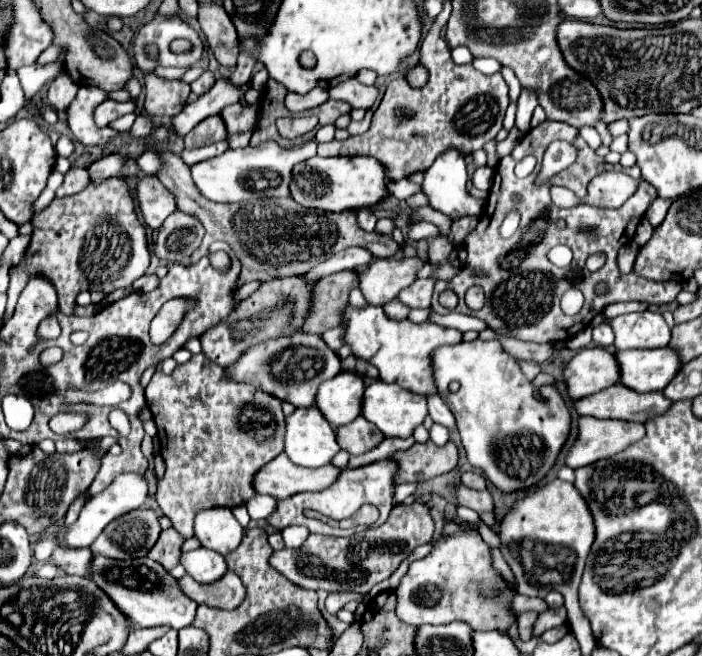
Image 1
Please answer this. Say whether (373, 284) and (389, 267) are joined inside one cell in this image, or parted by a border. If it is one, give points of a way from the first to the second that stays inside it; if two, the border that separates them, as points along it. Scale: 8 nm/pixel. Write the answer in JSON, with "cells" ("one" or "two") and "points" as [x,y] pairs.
{"cells":"one","points":[[381,276]]}

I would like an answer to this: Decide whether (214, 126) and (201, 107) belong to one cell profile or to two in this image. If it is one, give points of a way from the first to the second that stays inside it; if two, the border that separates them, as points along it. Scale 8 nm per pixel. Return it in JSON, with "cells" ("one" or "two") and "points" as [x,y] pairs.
{"cells":"two","points":[[184,137],[202,120],[220,114]]}

